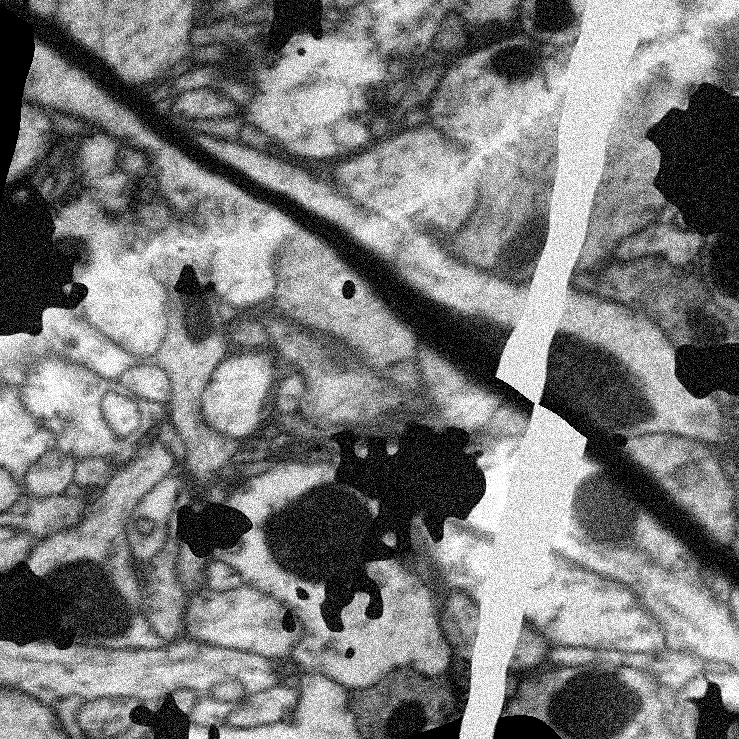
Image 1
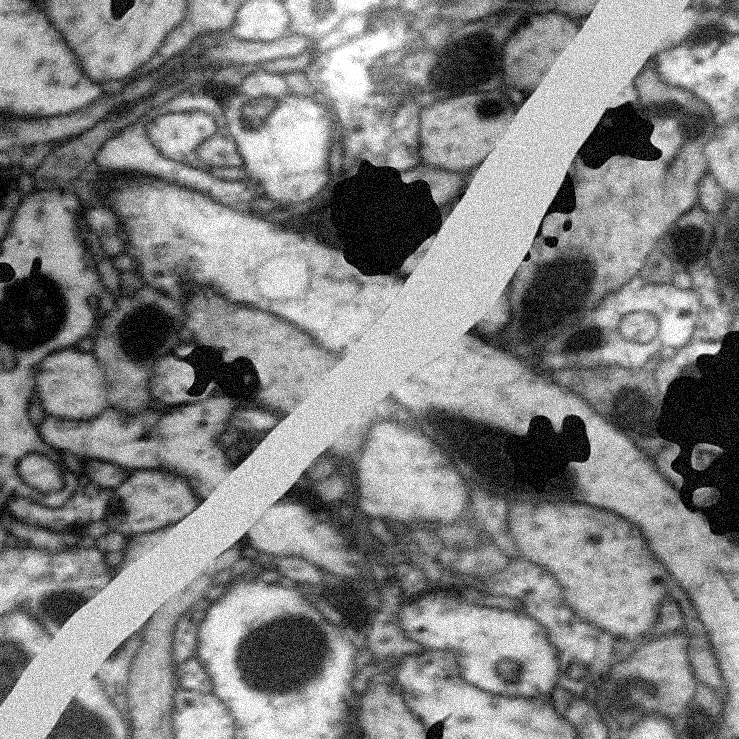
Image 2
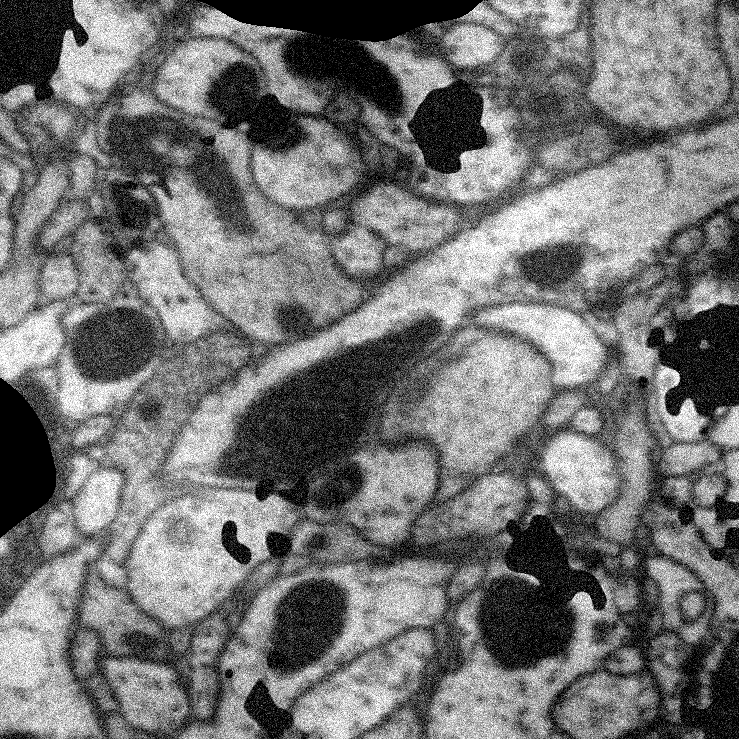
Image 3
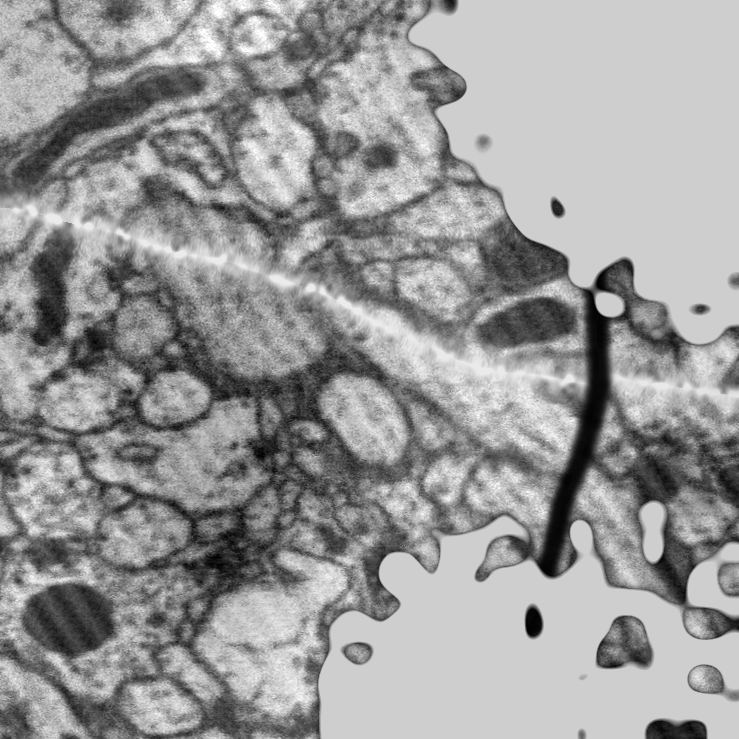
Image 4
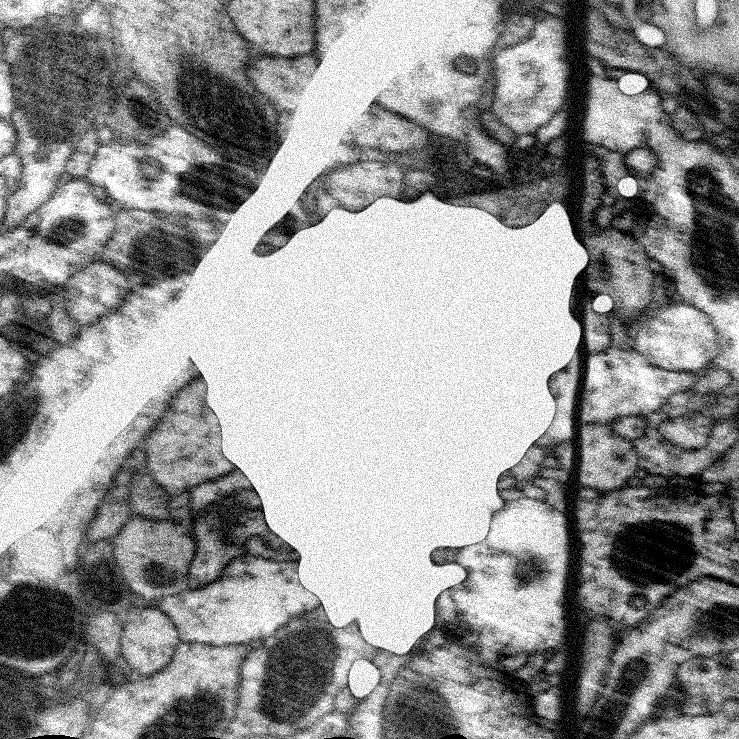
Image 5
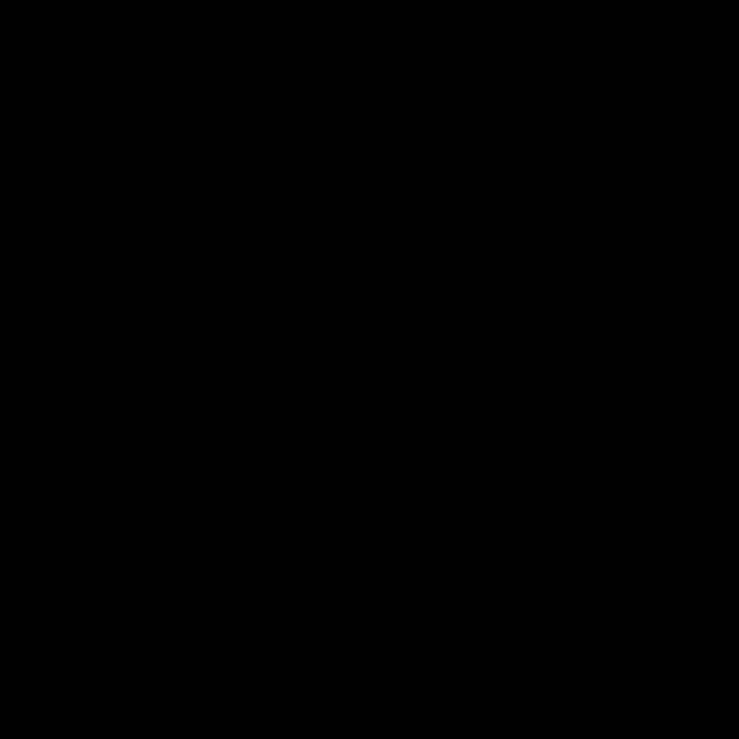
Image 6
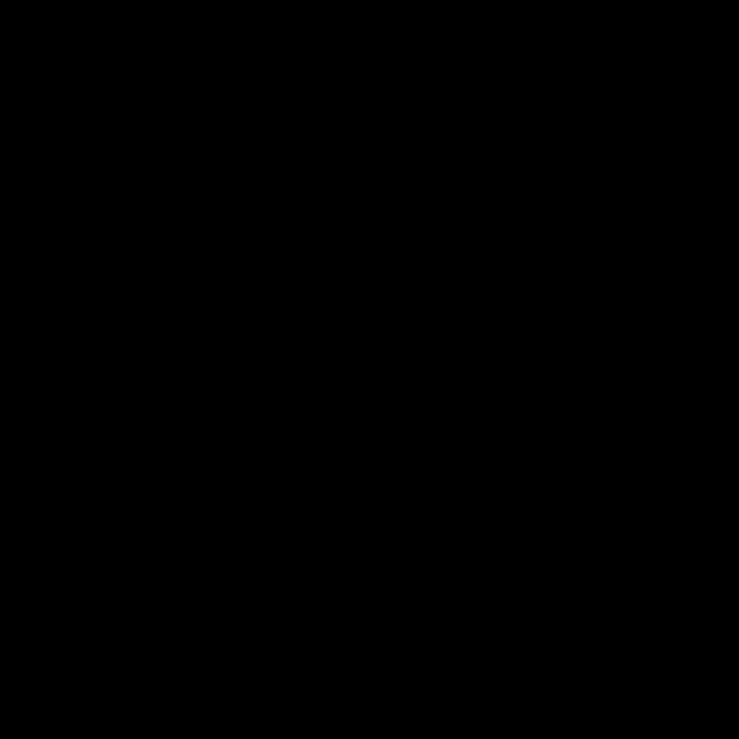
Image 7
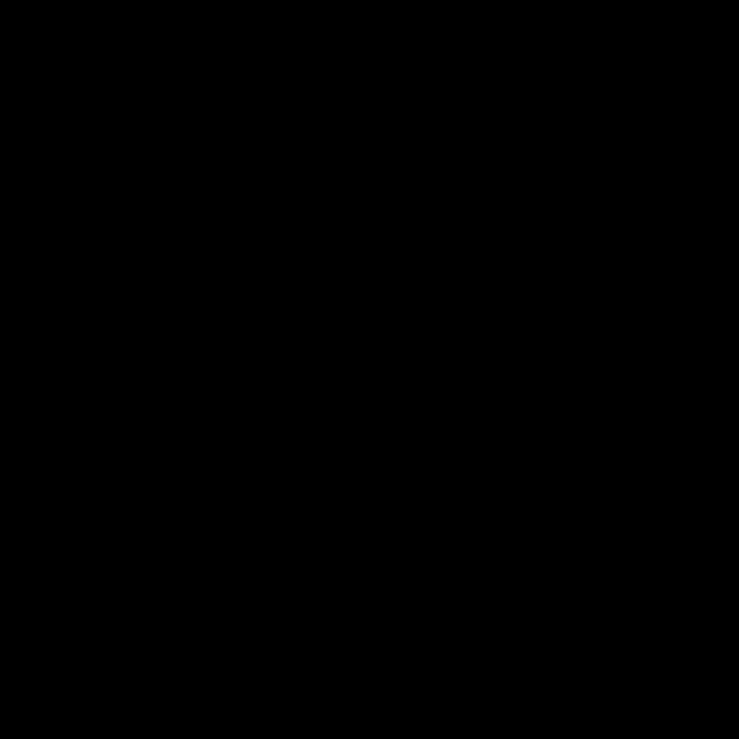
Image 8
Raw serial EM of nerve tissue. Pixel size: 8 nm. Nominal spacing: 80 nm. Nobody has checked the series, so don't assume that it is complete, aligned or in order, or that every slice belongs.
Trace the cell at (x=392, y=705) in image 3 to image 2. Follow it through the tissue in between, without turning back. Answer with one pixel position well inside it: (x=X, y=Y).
(x=524, y=735)

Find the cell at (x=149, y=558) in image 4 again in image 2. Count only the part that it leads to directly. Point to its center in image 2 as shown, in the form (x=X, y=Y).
(x=150, y=501)

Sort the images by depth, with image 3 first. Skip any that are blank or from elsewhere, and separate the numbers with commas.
3, 1, 2, 5, 4

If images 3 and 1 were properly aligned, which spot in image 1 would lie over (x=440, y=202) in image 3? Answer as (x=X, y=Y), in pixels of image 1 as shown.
(x=346, y=154)

